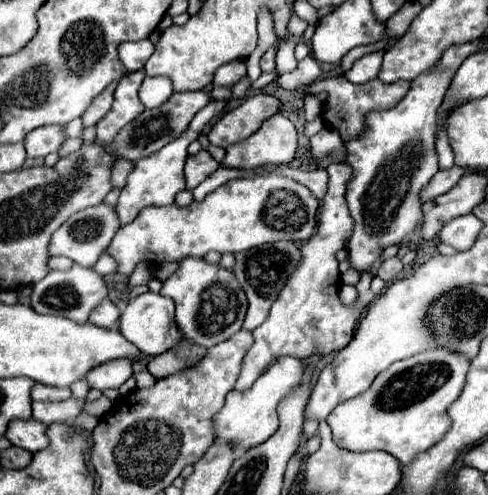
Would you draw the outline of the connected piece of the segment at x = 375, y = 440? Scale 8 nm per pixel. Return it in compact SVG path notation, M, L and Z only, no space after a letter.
M437 347L389 365L367 391L339 403L329 413L333 441L349 451L387 451L401 465L409 465L415 455L443 439L451 427L447 409L463 391L469 363L461 353Z

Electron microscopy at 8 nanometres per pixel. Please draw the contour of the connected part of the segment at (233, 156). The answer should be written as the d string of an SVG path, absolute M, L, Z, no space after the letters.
M282 112L267 119L259 131L231 147L221 165L255 169L261 165L287 165L297 153L297 131Z

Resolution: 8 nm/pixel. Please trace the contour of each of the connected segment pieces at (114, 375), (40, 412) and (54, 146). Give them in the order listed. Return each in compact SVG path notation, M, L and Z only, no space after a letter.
M115 359L115 361L107 361L107 363L91 369L91 373L87 373L87 381L89 381L91 389L103 391L107 387L121 387L131 375L133 375L131 361Z
M67 399L61 403L41 403L41 401L33 401L33 419L41 421L45 425L53 423L53 421L67 421L67 419L75 419L81 409L83 409L85 401L79 399Z
M61 125L37 127L25 137L25 149L29 157L47 157L49 153L57 153L65 141L67 135Z

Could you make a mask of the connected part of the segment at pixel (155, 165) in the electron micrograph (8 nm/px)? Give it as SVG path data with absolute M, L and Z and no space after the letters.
M211 101L207 107L203 107L195 117L193 121L189 123L189 127L177 137L173 139L171 143L167 143L161 151L149 155L149 157L143 157L139 161L135 161L135 169L129 173L127 177L127 183L125 187L121 189L121 195L119 195L119 201L117 201L117 215L121 217L121 223L125 225L127 221L133 221L137 217L137 213L143 209L143 207L149 207L149 205L171 205L175 201L175 195L179 191L185 189L185 179L183 179L183 165L185 165L185 159L187 159L187 147L191 141L195 141L203 127L223 111L225 107L225 101Z

